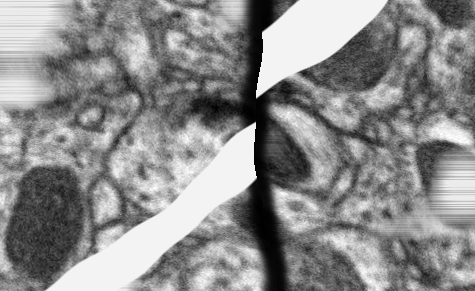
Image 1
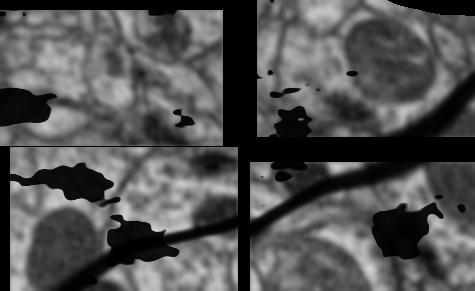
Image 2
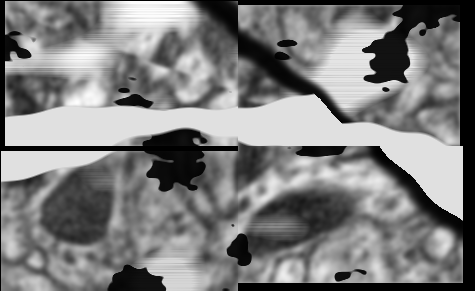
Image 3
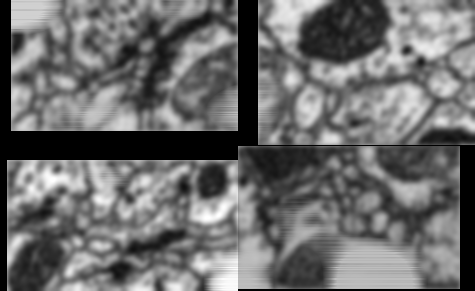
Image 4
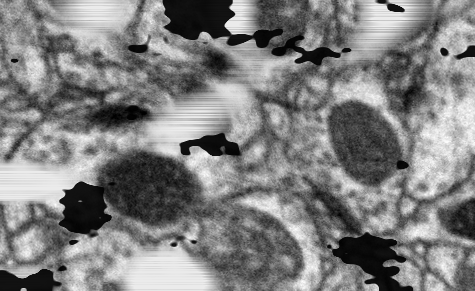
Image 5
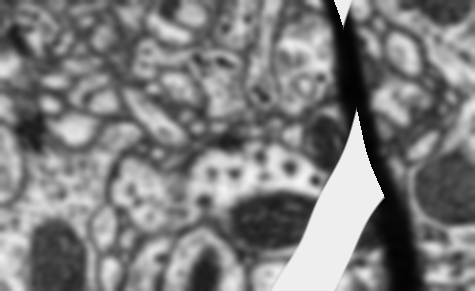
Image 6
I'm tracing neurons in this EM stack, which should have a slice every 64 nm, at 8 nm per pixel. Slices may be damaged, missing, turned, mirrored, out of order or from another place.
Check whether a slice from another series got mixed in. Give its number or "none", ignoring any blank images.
none

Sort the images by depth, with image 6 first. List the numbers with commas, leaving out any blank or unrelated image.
6, 3, 1, 5, 2, 4

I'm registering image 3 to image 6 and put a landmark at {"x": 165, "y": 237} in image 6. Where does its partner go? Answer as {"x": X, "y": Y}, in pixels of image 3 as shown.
{"x": 389, "y": 217}

